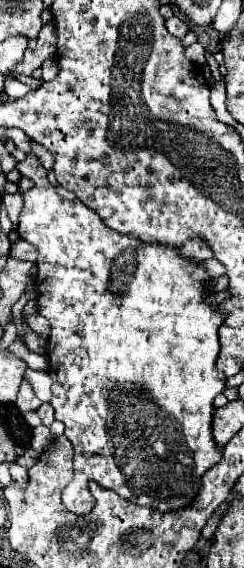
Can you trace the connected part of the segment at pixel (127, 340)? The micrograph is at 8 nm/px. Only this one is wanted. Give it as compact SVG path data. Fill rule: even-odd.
M26 156L22 162L16 164L22 176L28 176L34 180L34 188L24 192L24 208L20 214L20 224L18 224L18 234L22 240L28 240L36 250L38 250L38 276L36 276L36 286L38 286L38 312L50 320L52 332L48 338L48 358L50 358L50 376L54 380L52 384L52 406L54 406L54 418L60 420L66 426L66 436L74 446L74 476L70 484L62 490L62 502L66 510L72 514L84 516L90 514L94 508L94 498L90 492L90 482L96 482L98 486L106 490L114 490L116 494L136 502L150 506L160 512L176 512L186 508L188 504L194 502L194 496L198 496L202 488L202 476L206 474L208 468L218 464L222 460L220 446L216 444L212 436L212 412L214 412L214 398L224 392L226 388L226 376L216 370L216 358L218 358L218 326L222 324L222 314L214 306L208 306L204 296L208 294L206 282L212 280L204 270L196 268L192 260L184 260L178 254L176 246L146 246L138 240L130 240L130 236L120 236L114 230L106 228L104 222L80 200L64 200L58 196L54 186L46 178L46 170L37 161L35 156Z

